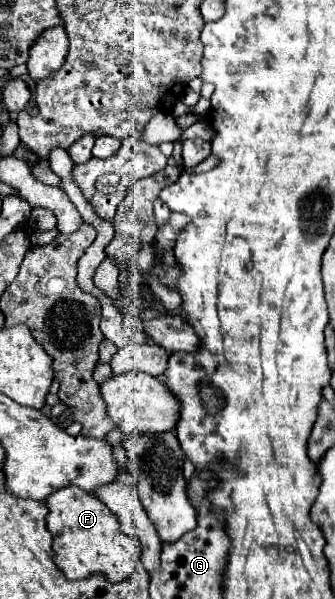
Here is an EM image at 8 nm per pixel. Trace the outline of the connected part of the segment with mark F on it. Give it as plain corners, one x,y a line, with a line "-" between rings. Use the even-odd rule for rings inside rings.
76,486
56,490
46,500
48,530
52,534
54,562
68,580
82,580
92,574
104,574
108,582
122,582
130,578
140,560
140,542
126,536
116,522
116,516
92,494

